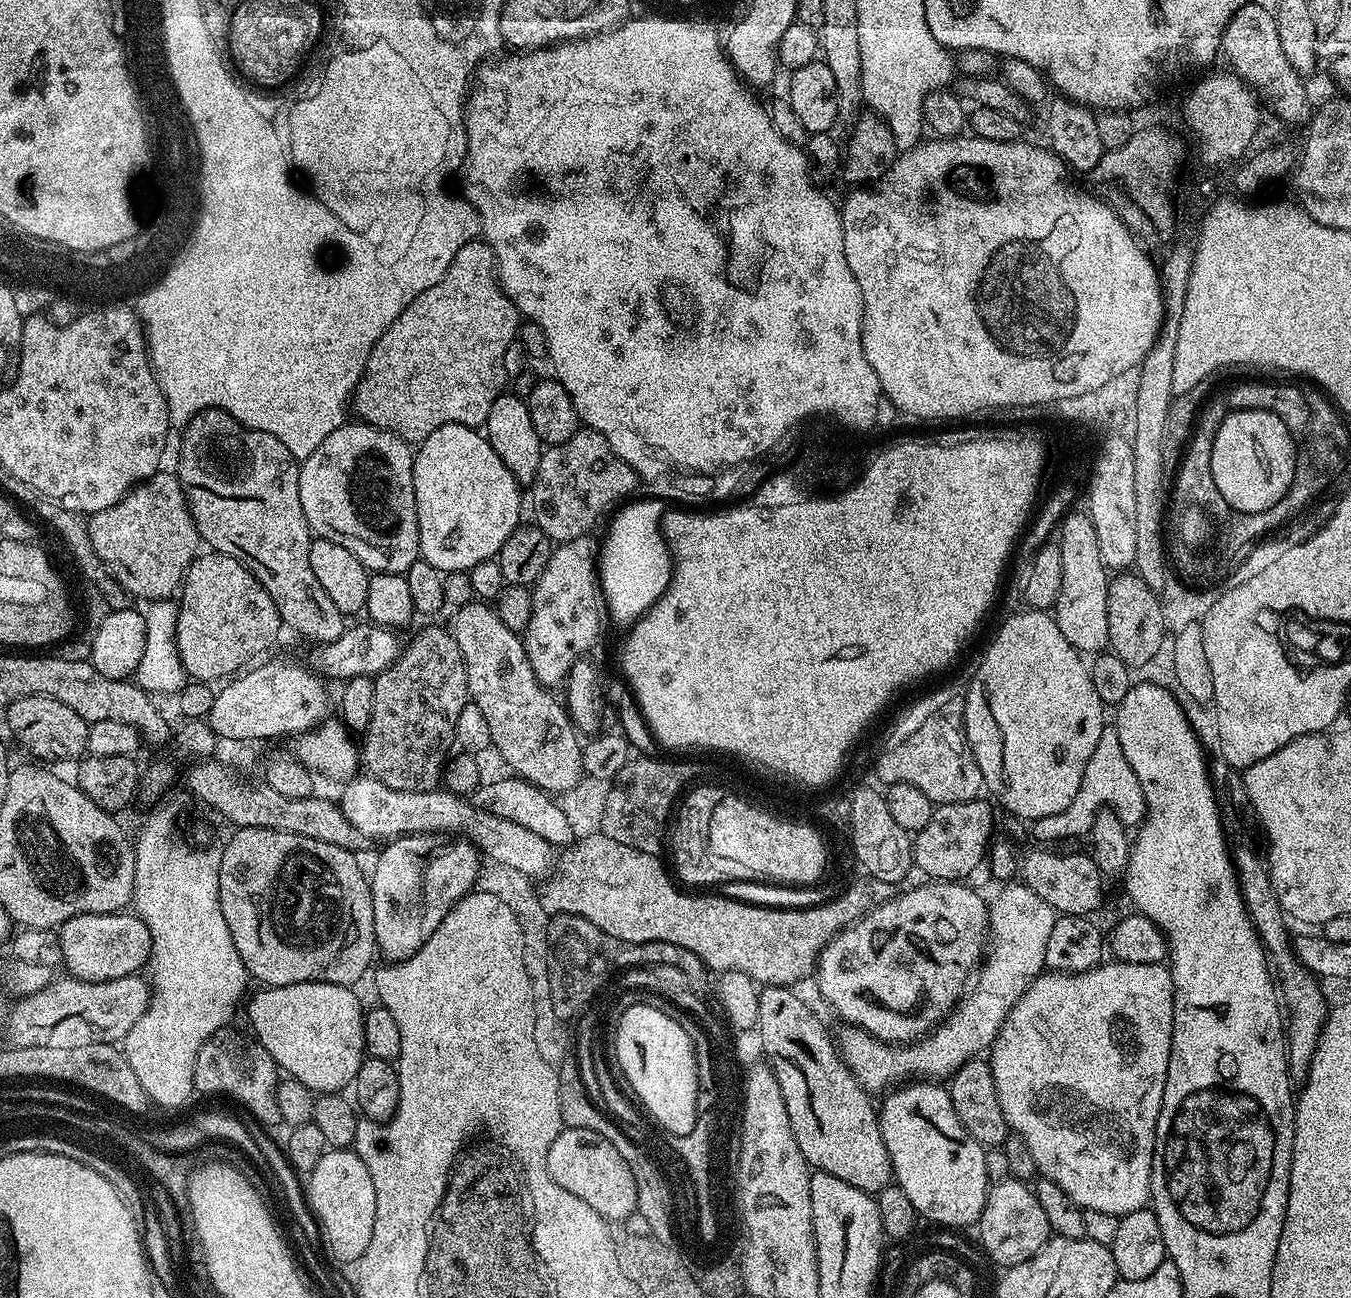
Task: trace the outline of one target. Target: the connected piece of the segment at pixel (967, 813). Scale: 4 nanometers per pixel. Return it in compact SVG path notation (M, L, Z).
M984 798L967 800L966 802L954 802L953 804L935 805L930 814L930 822L922 826L922 830L915 833L912 845L912 859L917 869L925 872L925 877L932 880L963 881L979 866L990 852L992 840L992 808L984 801Z

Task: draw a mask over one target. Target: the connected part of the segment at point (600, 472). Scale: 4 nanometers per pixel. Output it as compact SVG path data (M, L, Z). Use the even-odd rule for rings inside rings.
M581 427L579 432L566 438L566 442L547 445L541 451L538 474L530 485L532 500L536 503L531 519L543 521L544 508L552 512L556 521L545 523L543 529L554 542L586 536L604 515L616 512L625 501L635 497L636 486L638 488L636 471L610 450L610 442L594 429Z

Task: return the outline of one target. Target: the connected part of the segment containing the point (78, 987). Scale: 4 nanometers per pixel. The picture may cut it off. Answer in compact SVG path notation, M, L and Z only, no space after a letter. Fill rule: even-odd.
M137 974L110 982L86 982L71 978L53 979L38 994L13 1003L8 1013L7 1043L14 1048L54 1046L70 1050L74 1046L116 1044L146 1014L153 991L145 977Z

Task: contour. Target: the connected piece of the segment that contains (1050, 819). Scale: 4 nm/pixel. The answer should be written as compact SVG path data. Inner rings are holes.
M1105 726L1102 738L1098 738L1098 746L1094 746L1094 754L1090 754L1090 762L1086 762L1086 774L1082 774L1082 786L1080 792L1074 794L1074 802L1070 802L1062 814L1050 814L1046 818L1031 821L1032 836L1036 840L1087 837L1094 826L1094 818L1104 809L1114 813L1126 826L1143 824L1144 816L1148 813L1138 774L1134 774L1134 766L1126 762L1126 754L1122 754L1122 742L1118 742L1118 734L1112 726Z

